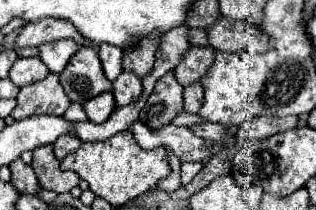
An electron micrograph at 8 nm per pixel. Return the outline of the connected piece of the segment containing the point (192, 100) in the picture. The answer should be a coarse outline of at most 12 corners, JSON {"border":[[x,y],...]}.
{"border":[[200,81],[184,87],[184,111],[198,113],[204,101]]}

